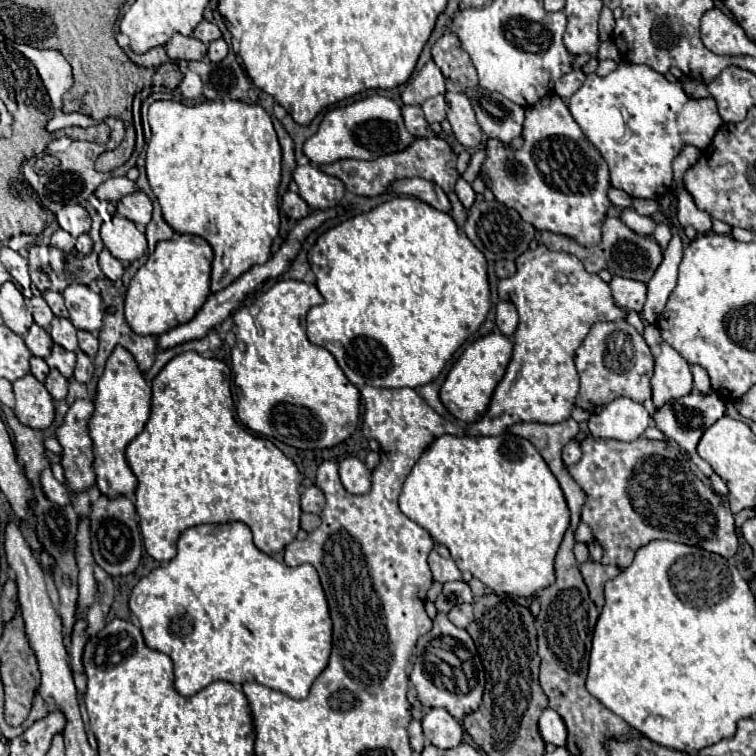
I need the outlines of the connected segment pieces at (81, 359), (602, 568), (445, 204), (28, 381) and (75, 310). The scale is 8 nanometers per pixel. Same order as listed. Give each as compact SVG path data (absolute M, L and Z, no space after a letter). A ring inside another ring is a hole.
M76 349L76 355L78 355L78 363L76 363L74 379L80 381L80 383L88 383L88 381L92 379L92 373L94 373L94 363L92 363L92 359L90 359L84 351L80 351L80 349Z
M586 561L580 565L580 573L588 585L590 597L596 603L598 609L604 607L604 583L612 577L616 577L620 573L620 569L616 565L602 565L596 561Z
M412 177L412 181L398 181L396 185L392 185L390 191L418 197L420 201L424 201L430 207L434 207L438 211L444 211L444 213L452 211L452 203L448 199L448 195L438 185L432 185L430 181L424 181L420 177Z
M28 373L12 385L16 395L16 417L32 429L48 429L54 423L54 399L44 383Z
M68 285L62 295L70 311L70 321L76 329L92 333L102 327L104 305L102 297L96 291L92 291L88 285Z

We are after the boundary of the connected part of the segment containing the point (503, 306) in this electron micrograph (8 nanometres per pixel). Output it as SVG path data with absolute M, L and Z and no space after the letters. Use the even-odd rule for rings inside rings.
M498 303L496 307L496 325L500 329L502 335L506 337L512 337L514 331L516 331L516 325L518 325L518 313L516 313L516 307L512 303Z

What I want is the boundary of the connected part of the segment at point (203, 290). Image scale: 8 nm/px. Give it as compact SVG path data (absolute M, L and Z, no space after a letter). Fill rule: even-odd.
M196 235L178 237L176 241L160 241L126 289L124 315L136 335L158 337L176 325L188 323L210 295L212 247Z

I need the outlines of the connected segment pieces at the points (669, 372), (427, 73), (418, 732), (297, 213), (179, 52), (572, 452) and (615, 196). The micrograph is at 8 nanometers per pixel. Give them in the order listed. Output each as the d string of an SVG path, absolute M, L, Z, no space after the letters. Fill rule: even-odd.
M662 341L662 353L656 359L650 385L654 411L668 401L688 395L692 391L692 373L688 361L666 341Z
M428 61L404 87L404 105L422 105L426 99L446 93L446 79L434 61Z
M412 719L410 721L410 725L408 725L408 735L410 735L410 745L412 745L412 749L414 751L422 751L422 747L424 747L424 733L422 733L422 725L420 725L420 721L418 719Z
M292 189L282 195L282 209L292 219L304 219L310 213L306 201L296 191L292 191Z
M176 33L168 43L166 43L166 53L170 59L174 61L202 61L206 57L208 47L198 41L196 37L184 37L180 33Z
M570 441L562 451L562 461L564 461L566 467L576 465L580 461L580 457L582 457L582 449L580 449L580 445L576 441Z
M610 189L608 191L608 199L616 205L616 207L620 207L620 209L628 209L630 205L632 205L632 197L628 197L628 193L624 193L624 191L620 191L620 189Z

